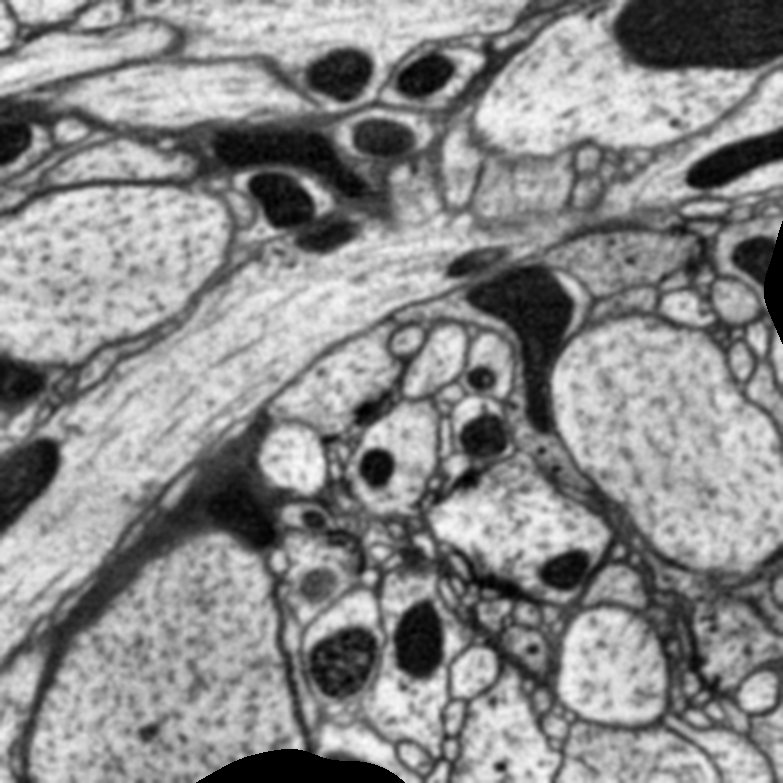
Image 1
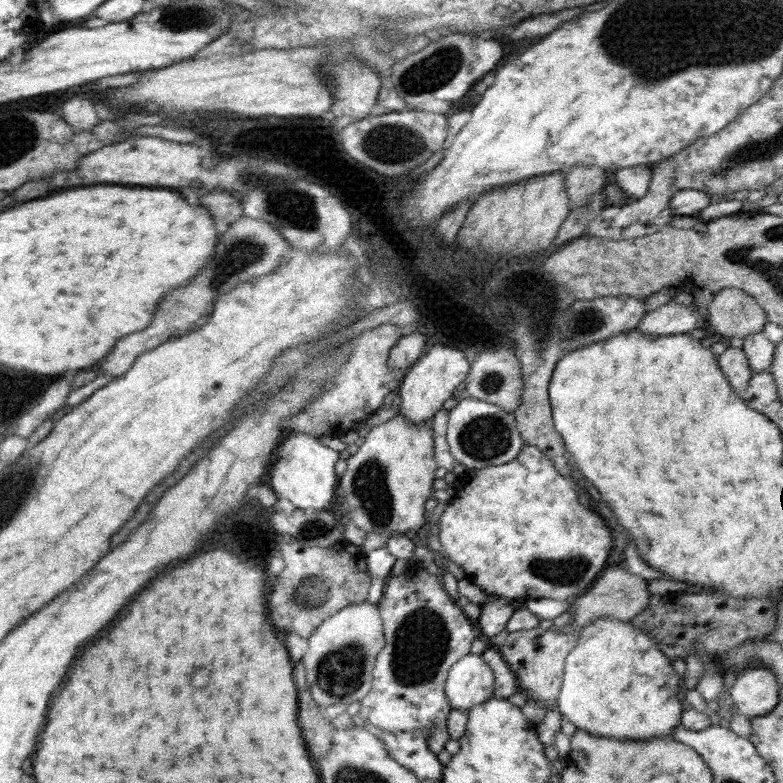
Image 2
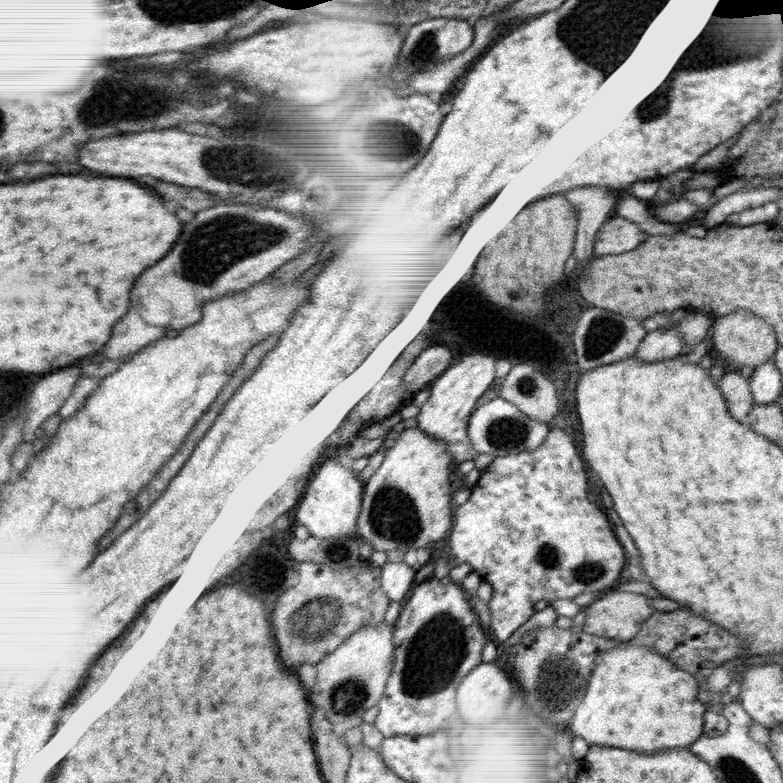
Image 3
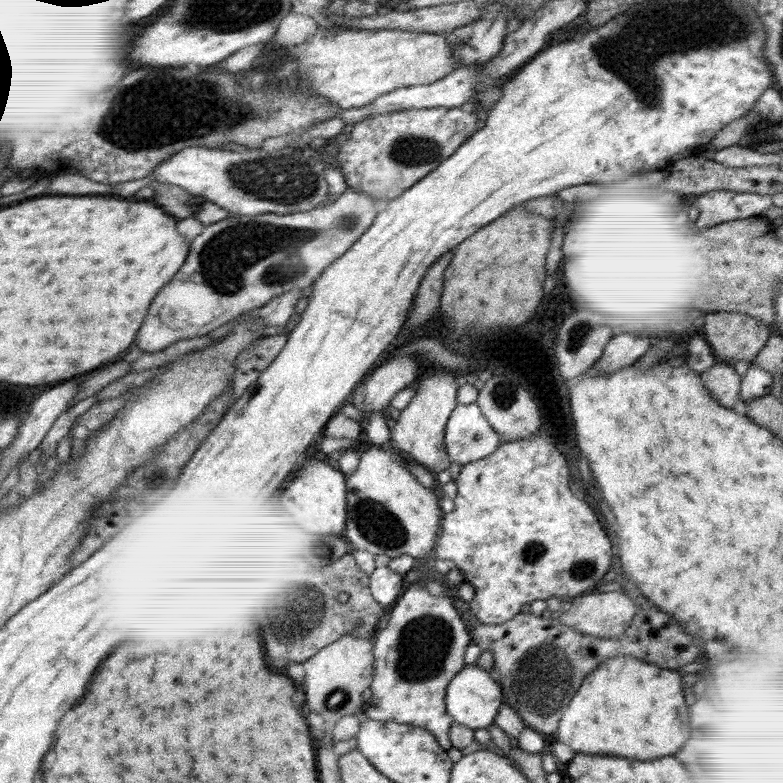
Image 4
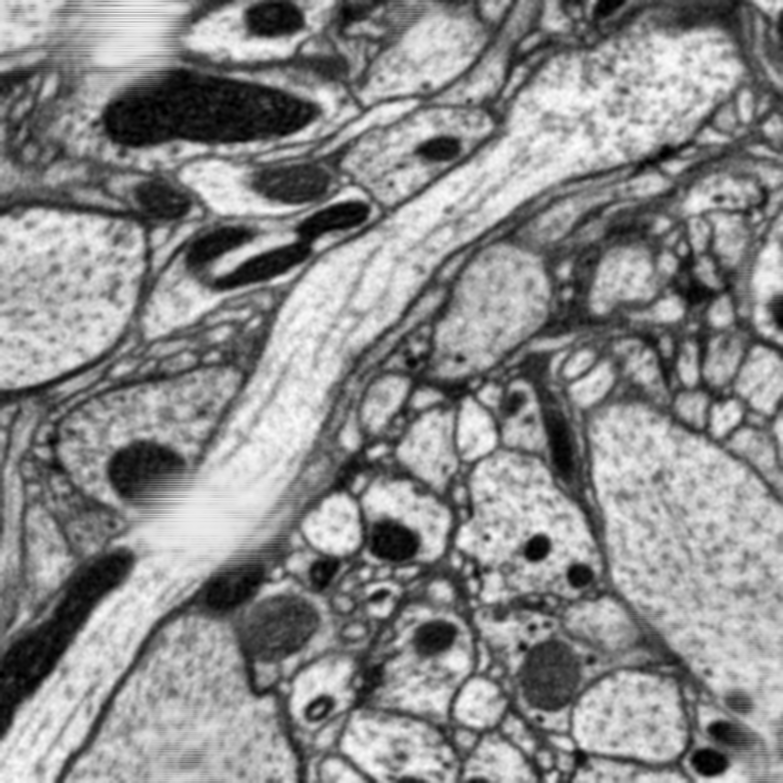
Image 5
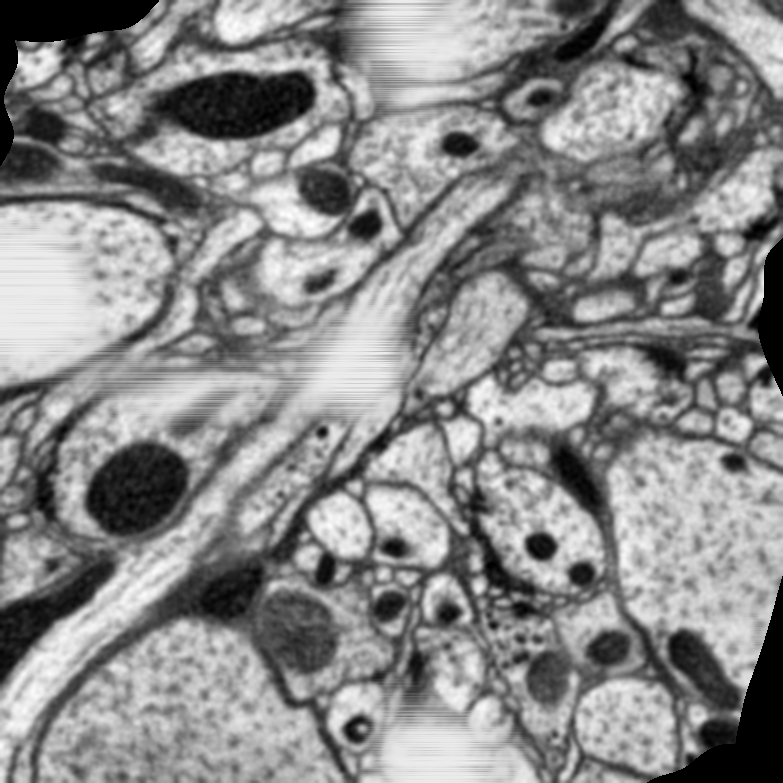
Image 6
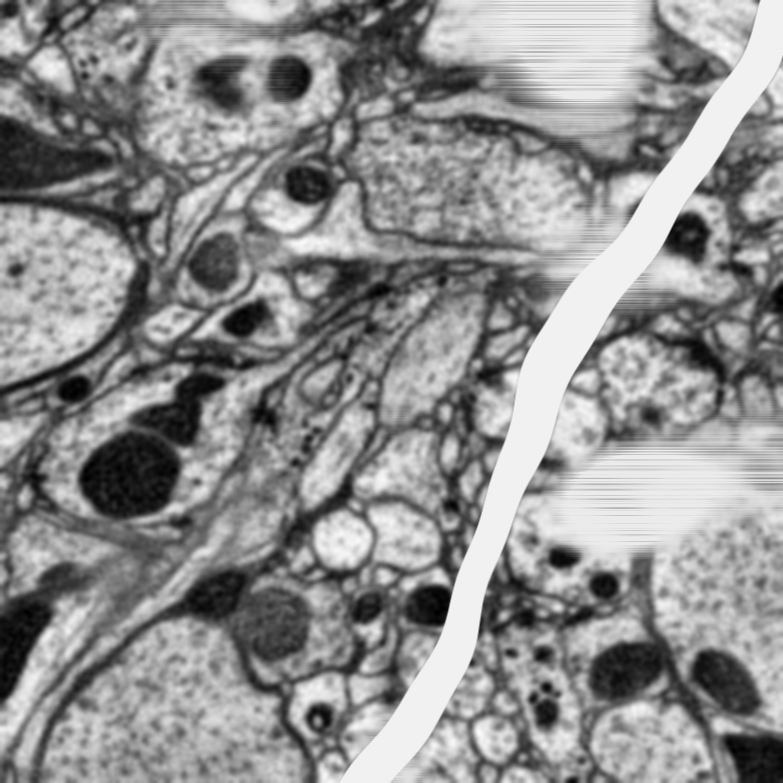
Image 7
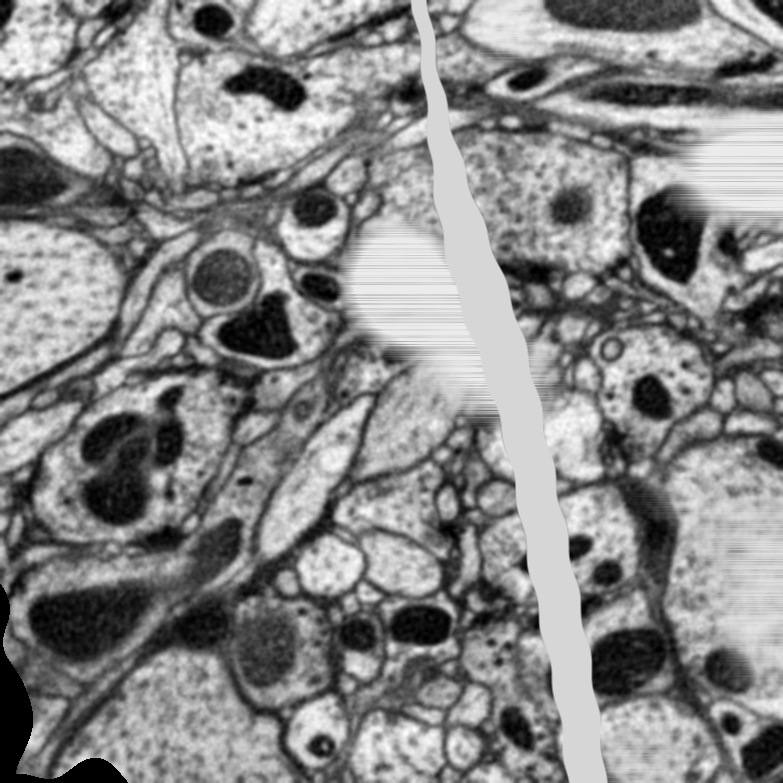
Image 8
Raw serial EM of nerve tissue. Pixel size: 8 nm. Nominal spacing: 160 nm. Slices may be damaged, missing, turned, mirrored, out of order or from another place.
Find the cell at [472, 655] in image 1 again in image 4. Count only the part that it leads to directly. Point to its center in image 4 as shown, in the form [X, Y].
[473, 698]

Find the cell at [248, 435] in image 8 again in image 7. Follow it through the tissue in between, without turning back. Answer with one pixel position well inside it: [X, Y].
[314, 388]

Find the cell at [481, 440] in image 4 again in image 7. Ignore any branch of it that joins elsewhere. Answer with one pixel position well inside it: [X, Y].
[450, 450]

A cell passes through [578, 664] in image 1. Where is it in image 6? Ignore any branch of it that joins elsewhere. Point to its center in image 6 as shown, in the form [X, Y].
[634, 722]

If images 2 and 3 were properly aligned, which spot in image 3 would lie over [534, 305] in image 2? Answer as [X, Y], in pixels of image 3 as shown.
[560, 310]

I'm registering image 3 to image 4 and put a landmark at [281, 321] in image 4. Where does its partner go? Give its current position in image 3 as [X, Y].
[266, 319]

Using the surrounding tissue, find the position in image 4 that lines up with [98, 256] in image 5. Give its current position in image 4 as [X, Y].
[119, 241]

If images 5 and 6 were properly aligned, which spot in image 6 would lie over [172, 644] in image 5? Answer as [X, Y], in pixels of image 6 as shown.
[172, 628]

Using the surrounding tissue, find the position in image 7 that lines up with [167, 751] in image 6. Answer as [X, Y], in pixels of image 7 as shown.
[153, 739]

